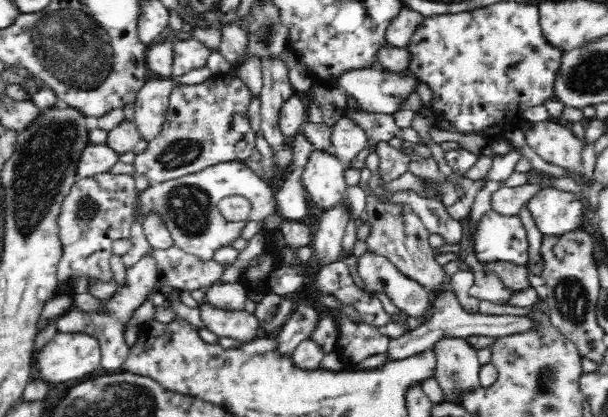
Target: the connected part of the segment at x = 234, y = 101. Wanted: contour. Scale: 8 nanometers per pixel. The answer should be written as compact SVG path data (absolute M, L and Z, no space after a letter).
M212 78L202 84L179 84L170 91L169 104L166 107L165 124L161 132L151 142L147 143L145 150L135 157L134 167L137 172L144 174L150 186L165 181L175 180L188 174L193 174L216 164L231 161L245 162L259 177L268 180L262 162L250 161L255 150L255 132L251 129L251 120L247 108L251 104L252 93L239 78Z

